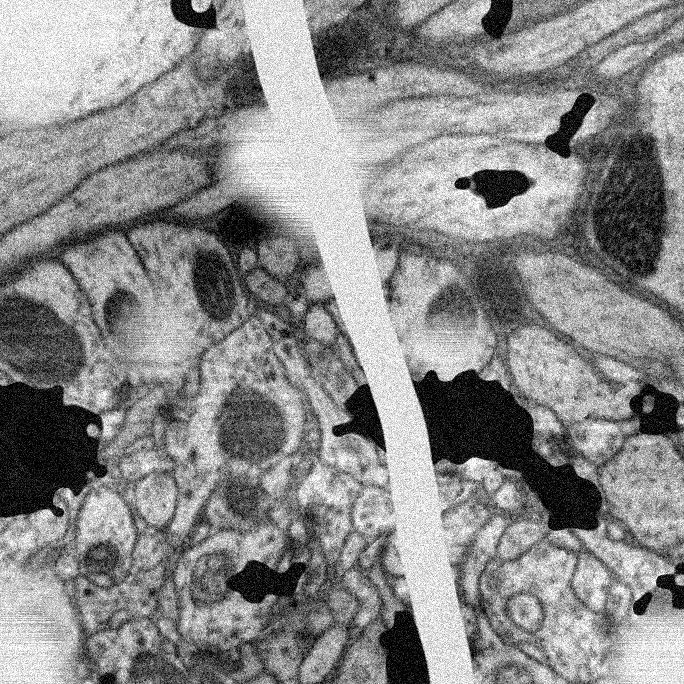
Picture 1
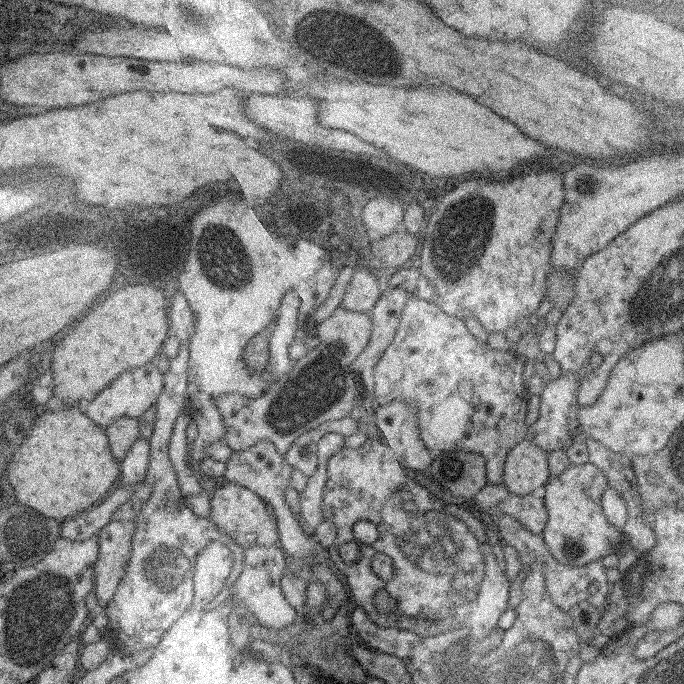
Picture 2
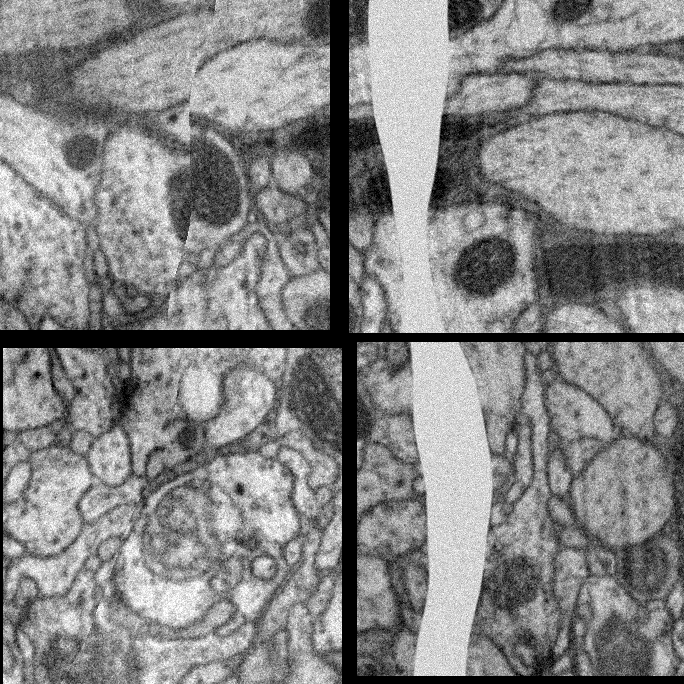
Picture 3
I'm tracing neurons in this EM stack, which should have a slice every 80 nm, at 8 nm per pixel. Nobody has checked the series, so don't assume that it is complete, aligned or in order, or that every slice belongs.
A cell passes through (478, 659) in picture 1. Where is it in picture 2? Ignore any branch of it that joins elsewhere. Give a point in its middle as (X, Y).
(194, 683)

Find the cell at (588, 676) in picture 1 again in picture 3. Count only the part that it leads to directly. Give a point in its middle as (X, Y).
(517, 606)

